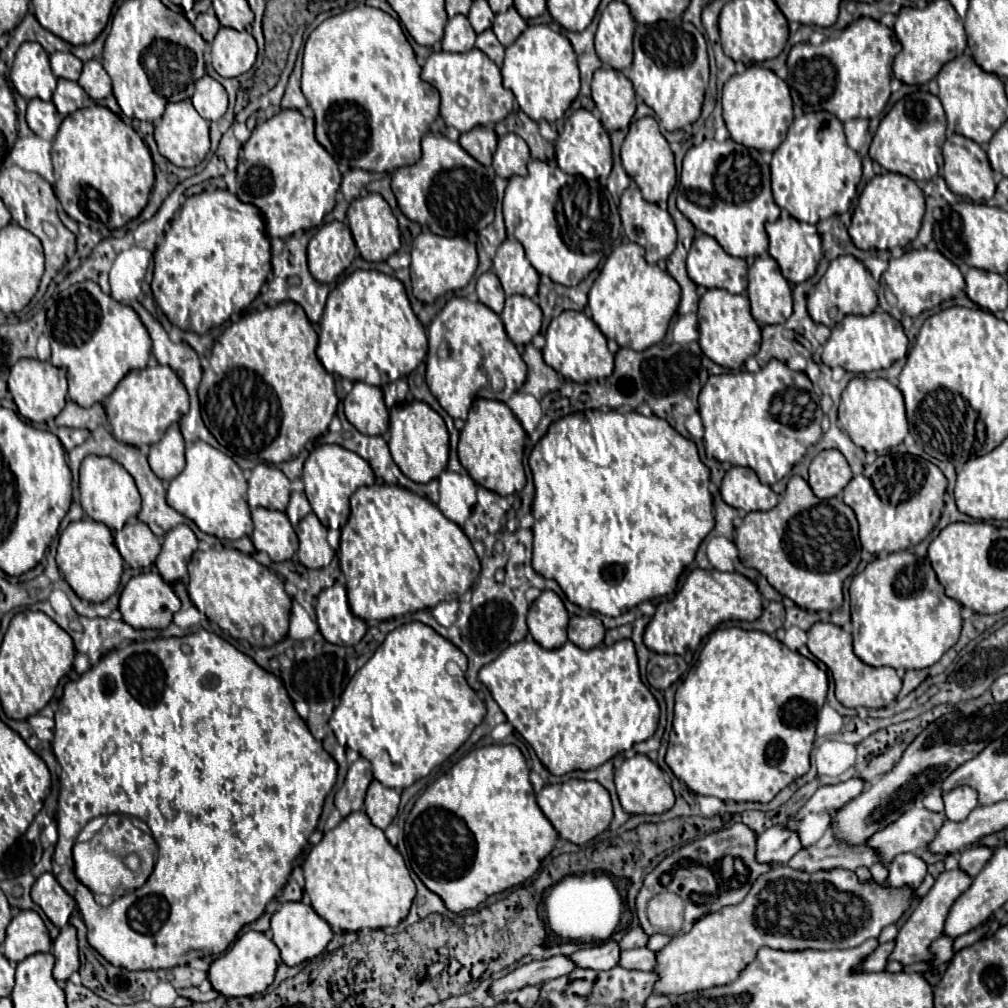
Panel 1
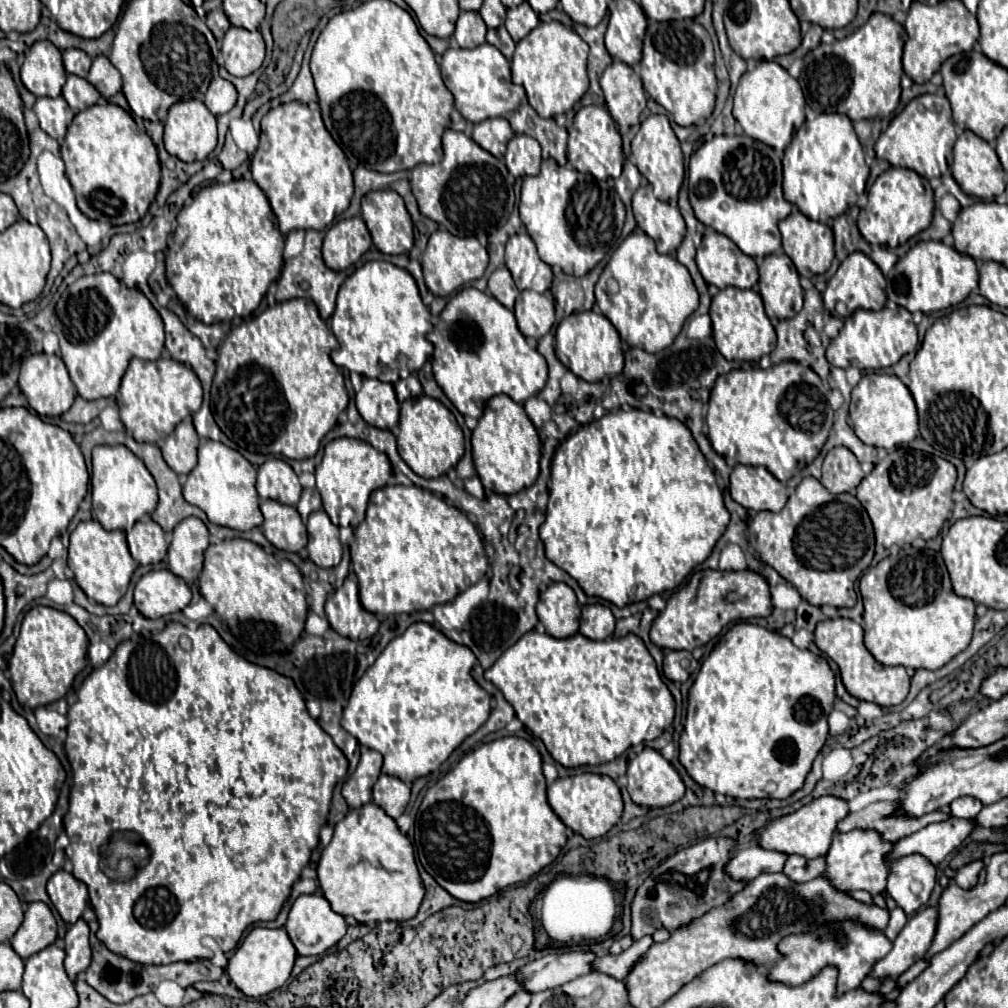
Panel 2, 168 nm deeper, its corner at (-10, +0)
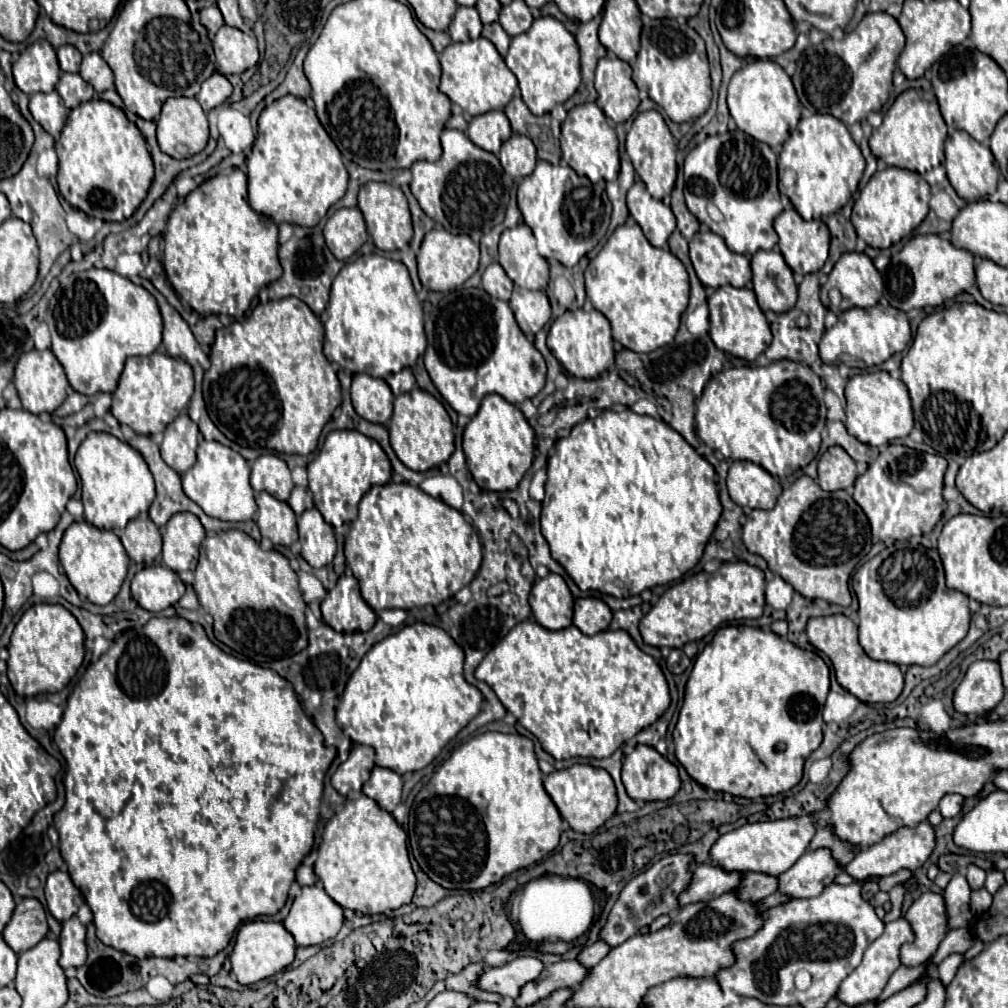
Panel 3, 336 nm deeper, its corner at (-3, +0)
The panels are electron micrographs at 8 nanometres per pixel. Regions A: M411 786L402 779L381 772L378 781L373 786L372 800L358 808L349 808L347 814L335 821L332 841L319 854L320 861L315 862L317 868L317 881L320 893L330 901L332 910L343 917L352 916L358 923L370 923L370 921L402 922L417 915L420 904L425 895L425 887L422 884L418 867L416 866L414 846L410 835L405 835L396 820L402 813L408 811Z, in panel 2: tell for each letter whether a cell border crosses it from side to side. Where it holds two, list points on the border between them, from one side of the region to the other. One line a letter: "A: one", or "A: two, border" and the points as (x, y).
A: two, border (372, 801), (384, 811), (395, 820)

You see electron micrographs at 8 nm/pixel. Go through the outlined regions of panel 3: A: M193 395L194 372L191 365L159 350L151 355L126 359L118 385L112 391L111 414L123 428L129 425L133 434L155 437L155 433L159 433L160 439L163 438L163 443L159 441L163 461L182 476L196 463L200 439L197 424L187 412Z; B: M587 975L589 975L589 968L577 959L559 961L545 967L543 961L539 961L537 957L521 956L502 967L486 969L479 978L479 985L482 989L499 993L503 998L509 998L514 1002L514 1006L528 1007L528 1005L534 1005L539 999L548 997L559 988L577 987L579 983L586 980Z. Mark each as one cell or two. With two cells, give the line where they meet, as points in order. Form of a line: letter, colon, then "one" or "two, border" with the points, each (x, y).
A: two, border (186, 410), (184, 409), (163, 430), (162, 435)
B: two, border (545, 967), (537, 979), (526, 984), (513, 1001)

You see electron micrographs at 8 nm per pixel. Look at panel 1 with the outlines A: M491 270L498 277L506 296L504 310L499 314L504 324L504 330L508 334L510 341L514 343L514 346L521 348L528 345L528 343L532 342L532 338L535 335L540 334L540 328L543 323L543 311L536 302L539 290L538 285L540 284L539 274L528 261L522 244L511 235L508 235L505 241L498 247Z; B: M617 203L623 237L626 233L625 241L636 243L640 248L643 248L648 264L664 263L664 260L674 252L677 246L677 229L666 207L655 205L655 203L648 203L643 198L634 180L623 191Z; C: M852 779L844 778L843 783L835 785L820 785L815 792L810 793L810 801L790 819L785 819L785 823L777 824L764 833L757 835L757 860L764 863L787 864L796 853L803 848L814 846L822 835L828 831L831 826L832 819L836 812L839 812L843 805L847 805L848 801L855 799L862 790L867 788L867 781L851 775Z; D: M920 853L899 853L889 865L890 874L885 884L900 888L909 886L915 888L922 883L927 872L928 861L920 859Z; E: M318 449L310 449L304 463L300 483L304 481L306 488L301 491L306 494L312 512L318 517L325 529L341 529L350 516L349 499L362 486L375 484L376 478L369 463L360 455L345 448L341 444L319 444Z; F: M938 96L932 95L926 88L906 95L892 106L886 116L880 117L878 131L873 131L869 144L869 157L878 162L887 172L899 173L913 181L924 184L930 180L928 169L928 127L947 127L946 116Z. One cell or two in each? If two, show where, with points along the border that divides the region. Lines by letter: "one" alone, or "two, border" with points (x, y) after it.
A: two, border (506, 297), (511, 294), (523, 294), (535, 299)
B: one
C: two, border (785, 822), (785, 825), (791, 828), (799, 837), (803, 847)
D: one
E: one
F: one

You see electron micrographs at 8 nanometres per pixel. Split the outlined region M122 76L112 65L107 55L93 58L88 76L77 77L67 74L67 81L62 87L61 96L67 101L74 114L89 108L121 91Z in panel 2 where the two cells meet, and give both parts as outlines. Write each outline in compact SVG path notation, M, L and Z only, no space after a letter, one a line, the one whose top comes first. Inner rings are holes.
M106 54L93 58L90 71L85 78L100 92L104 101L108 101L110 97L121 91L122 76Z
M67 74L67 81L62 87L61 96L67 101L74 114L103 101L100 92L86 78Z

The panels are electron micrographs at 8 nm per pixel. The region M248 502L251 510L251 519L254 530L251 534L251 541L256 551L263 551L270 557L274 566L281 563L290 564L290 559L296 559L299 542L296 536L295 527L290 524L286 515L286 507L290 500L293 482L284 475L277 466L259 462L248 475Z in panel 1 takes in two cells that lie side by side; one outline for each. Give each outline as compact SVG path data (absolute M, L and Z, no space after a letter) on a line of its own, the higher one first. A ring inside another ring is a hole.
M259 462L248 475L249 508L285 511L290 500L293 482L277 466Z
M264 508L250 510L254 526L250 537L256 551L266 553L274 566L283 562L290 564L290 559L294 561L299 542L286 512Z

